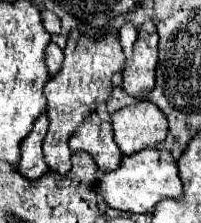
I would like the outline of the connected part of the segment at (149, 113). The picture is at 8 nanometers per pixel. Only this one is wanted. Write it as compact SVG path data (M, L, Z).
M136 102L110 116L114 142L122 154L130 156L144 148L154 148L168 134L168 120L152 102Z

